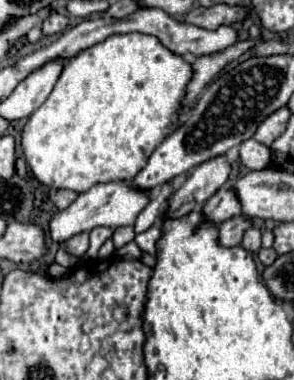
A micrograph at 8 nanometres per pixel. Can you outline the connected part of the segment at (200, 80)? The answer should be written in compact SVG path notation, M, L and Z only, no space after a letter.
M253 25L253 27L249 29L249 35L251 35L251 37L249 37L247 41L239 41L237 45L233 45L233 47L229 47L229 49L225 49L225 51L199 57L199 59L193 63L195 75L193 75L193 81L191 81L189 87L187 87L187 97L185 97L185 101L183 101L183 107L185 107L185 109L193 107L193 103L195 103L195 99L197 99L199 91L201 91L227 63L235 61L235 59L237 59L239 55L243 55L249 47L255 45L255 41L259 39L259 31L261 31L261 29L259 29L257 25Z

